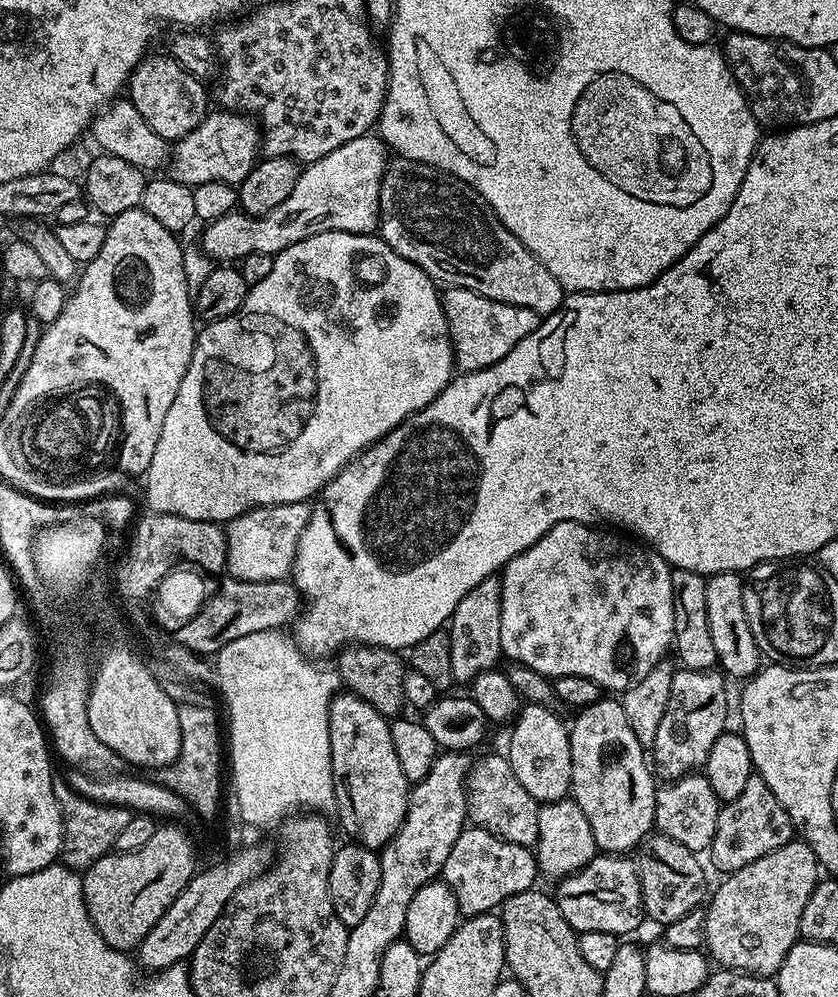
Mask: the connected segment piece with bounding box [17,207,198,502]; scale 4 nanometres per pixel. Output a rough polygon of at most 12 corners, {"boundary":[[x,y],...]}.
{"boundary":[[111,217],[17,384],[98,378],[143,477],[198,320],[177,233]]}

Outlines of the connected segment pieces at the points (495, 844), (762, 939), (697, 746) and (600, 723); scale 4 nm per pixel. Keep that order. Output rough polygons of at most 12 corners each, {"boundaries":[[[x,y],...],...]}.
{"boundaries":[[[465,827],[442,873],[464,918],[533,888],[533,849]],[[800,838],[727,873],[707,955],[775,977],[822,869]],[[674,671],[650,745],[661,781],[703,769],[728,720],[723,671]],[[619,699],[571,721],[571,799],[604,854],[656,822],[658,780]]]}

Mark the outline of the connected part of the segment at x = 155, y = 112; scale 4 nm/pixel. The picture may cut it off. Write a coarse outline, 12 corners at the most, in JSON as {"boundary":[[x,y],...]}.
{"boundary":[[145,55],[126,96],[175,142],[210,111],[205,85],[172,59]]}

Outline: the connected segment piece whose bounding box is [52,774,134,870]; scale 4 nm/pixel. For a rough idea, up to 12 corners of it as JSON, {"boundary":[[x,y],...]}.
{"boundary":[[53,775],[60,860],[83,870],[114,849],[131,807],[88,800]]}

